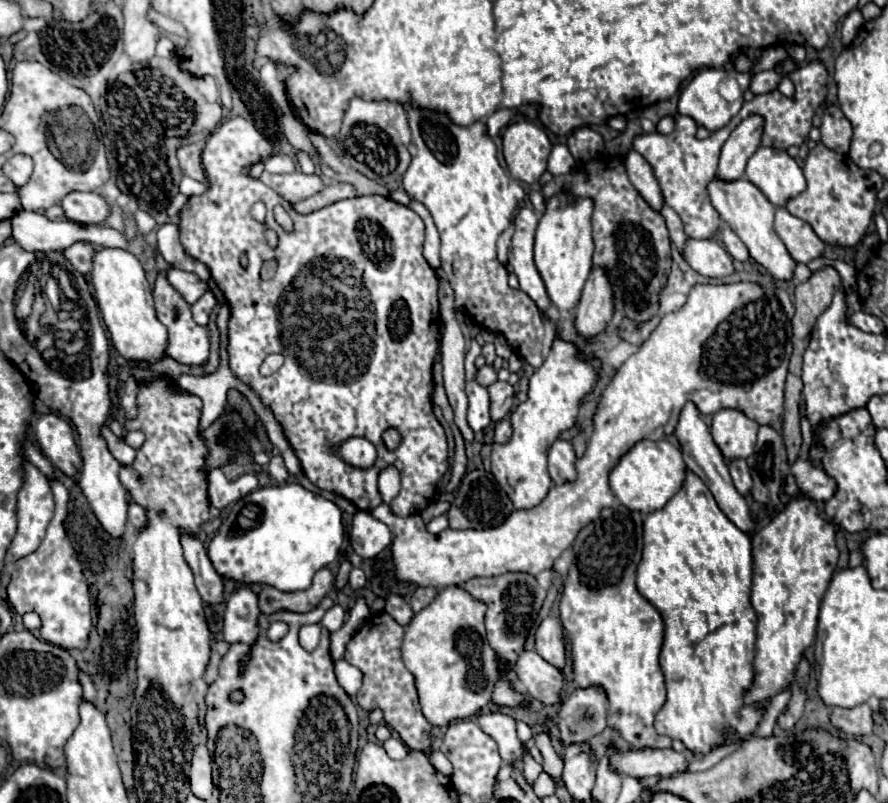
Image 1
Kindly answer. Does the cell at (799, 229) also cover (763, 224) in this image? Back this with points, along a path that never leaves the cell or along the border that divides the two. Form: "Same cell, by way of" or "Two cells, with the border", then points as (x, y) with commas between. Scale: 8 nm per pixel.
Two cells, with the border (776, 207), (774, 217), (775, 232), (785, 243), (793, 260), (798, 263)

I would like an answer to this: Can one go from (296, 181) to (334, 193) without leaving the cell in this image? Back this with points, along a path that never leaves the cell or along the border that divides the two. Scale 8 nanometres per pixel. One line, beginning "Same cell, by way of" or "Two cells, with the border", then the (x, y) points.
Two cells, with the border (293, 205), (301, 200), (315, 196), (315, 194), (325, 189), (327, 183)

